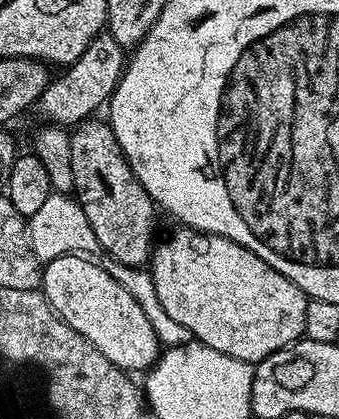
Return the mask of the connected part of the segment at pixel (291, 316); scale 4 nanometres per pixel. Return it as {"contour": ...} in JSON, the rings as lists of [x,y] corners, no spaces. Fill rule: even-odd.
{"contour":[[[183,226],[177,227],[175,230],[177,232],[173,236],[166,237],[161,244],[159,241],[153,247],[150,257],[150,273],[154,290],[157,291],[157,298],[162,304],[163,309],[179,325],[186,326],[186,329],[190,330],[192,337],[199,341],[199,343],[210,346],[222,354],[230,354],[230,358],[242,359],[247,363],[255,365],[257,362],[266,359],[268,355],[272,355],[276,351],[282,351],[283,348],[290,347],[304,336],[306,306],[308,305],[309,297],[304,295],[303,290],[297,284],[290,282],[290,278],[278,274],[278,270],[274,270],[274,266],[262,262],[262,258],[258,258],[258,254],[254,254],[246,246],[238,246],[238,242],[234,242],[230,238],[222,238],[218,234],[210,234],[209,232],[195,232],[194,229]]]}

